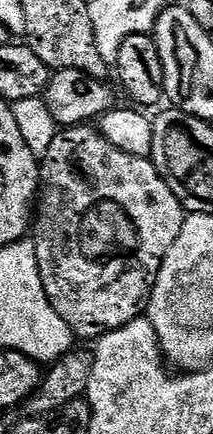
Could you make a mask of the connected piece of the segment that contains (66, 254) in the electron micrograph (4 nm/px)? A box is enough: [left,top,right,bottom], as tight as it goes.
[31,124,187,339]

